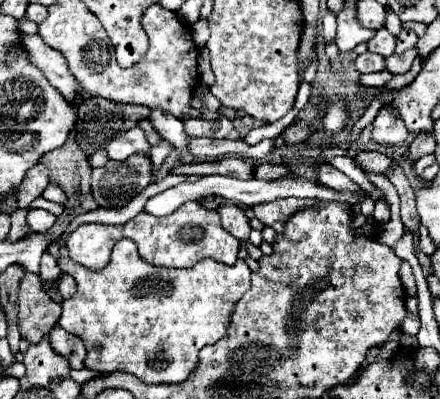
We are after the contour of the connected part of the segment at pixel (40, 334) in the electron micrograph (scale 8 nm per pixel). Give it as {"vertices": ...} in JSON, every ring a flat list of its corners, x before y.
{"vertices":[[26,273,20,281,18,293,18,327,22,339,28,343,40,343,50,335,54,325,58,325,62,305,52,301,44,289,38,275]]}

